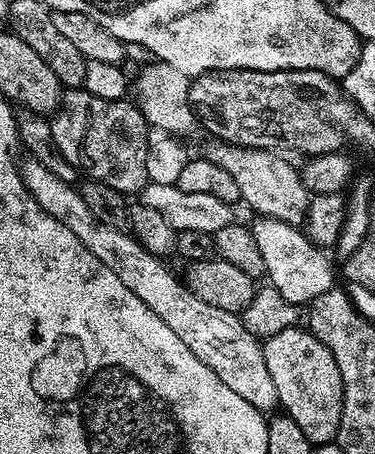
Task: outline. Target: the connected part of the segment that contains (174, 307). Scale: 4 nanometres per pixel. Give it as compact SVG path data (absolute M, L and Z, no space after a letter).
M31 157L26 158L26 163L24 160L20 164L19 170L25 188L31 193L31 197L35 197L35 201L39 201L42 209L51 213L55 221L67 225L67 229L71 229L71 233L75 233L75 237L79 237L79 241L83 241L83 245L91 249L94 260L104 270L115 273L115 277L119 277L119 281L123 281L123 285L127 285L127 289L131 289L131 293L135 293L135 297L139 297L139 301L143 301L143 305L147 305L147 309L151 309L151 313L155 313L155 317L159 317L163 325L168 325L175 337L179 337L179 341L183 341L183 345L187 345L187 349L191 349L191 353L195 353L195 357L199 357L203 365L216 373L223 385L235 389L235 393L239 393L243 401L255 405L262 413L272 412L278 406L275 384L263 362L261 343L257 336L241 324L236 314L207 304L189 291L180 278L177 280L164 267L165 263L148 252L132 234L99 221L99 217L95 217L95 213L87 209L80 190L74 184L59 181L59 177L43 169L43 165L39 165L39 161Z

